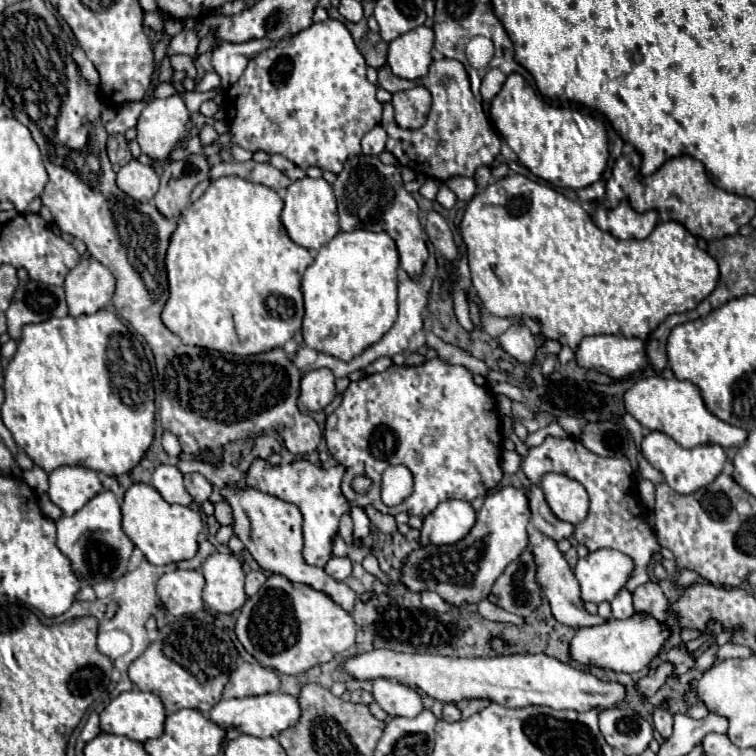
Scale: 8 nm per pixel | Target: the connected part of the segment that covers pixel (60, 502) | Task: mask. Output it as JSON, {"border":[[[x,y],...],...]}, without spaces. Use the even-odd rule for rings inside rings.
{"border":[[[80,465],[58,467],[50,473],[48,495],[52,503],[64,511],[64,515],[72,515],[82,509],[102,489],[98,475]]]}

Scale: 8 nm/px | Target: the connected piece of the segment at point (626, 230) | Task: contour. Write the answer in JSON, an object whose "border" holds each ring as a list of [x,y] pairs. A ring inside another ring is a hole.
{"border":[[[622,201],[612,209],[600,203],[592,213],[592,221],[618,239],[646,239],[658,223],[658,213],[636,213],[628,201]]]}

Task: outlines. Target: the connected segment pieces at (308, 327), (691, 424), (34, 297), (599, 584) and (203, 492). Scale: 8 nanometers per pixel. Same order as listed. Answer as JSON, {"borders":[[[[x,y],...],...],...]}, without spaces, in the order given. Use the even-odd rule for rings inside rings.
{"borders":[[[[364,229],[350,233],[340,231],[316,253],[302,277],[304,343],[318,353],[350,361],[380,341],[380,337],[394,325],[398,313],[398,263],[398,249],[388,233]]],[[[644,377],[636,381],[626,393],[624,393],[624,407],[626,411],[646,429],[660,431],[670,435],[676,443],[682,447],[696,447],[704,443],[718,443],[722,447],[738,447],[746,441],[746,431],[732,427],[718,417],[714,417],[698,391],[696,385],[690,381],[680,379],[664,379],[664,377]]],[[[28,279],[26,285],[20,283],[6,311],[8,335],[14,341],[18,341],[24,325],[66,315],[68,315],[68,305],[64,299],[64,287],[44,285]]],[[[598,549],[578,559],[574,575],[580,583],[582,601],[612,601],[632,573],[632,559],[614,549]]],[[[186,473],[184,483],[186,483],[186,491],[192,495],[196,503],[202,503],[212,495],[212,483],[200,473]]]]}

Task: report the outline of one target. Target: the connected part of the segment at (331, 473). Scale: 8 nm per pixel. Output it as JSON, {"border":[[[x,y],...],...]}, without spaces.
{"border":[[[306,459],[294,461],[290,465],[270,465],[268,461],[254,461],[248,469],[246,483],[252,489],[262,493],[270,493],[278,499],[294,503],[304,517],[304,559],[310,565],[326,567],[330,553],[330,541],[338,531],[338,521],[344,513],[348,513],[348,501],[340,491],[340,481],[344,475],[344,467],[336,465],[330,469],[322,469]]]}

